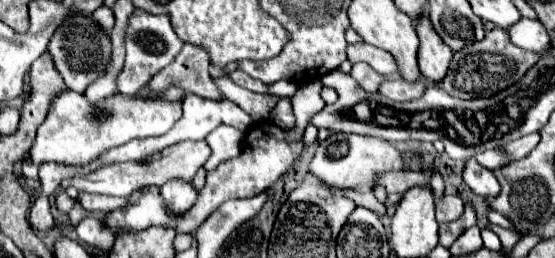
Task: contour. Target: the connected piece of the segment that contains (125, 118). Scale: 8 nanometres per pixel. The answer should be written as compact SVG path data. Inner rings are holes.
M62 90L50 106L50 112L42 126L37 129L34 146L30 150L32 164L24 166L22 172L28 178L38 176L40 162L64 162L72 166L88 164L90 160L98 158L100 152L108 148L116 148L120 144L126 144L132 138L144 138L144 136L160 136L166 134L174 122L178 122L182 116L182 102L168 102L164 98L138 98L138 96L122 96L120 92L106 98L100 106L100 112L92 108L92 104L86 100L84 94Z

